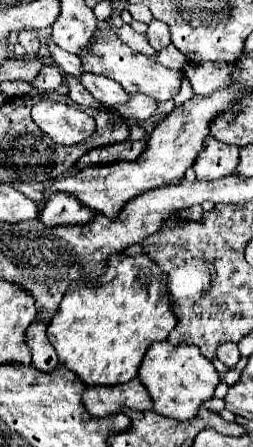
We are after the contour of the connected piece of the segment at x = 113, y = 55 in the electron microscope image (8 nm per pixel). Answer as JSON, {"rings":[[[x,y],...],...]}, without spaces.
{"rings":[[[115,27],[97,29],[93,33],[90,43],[91,46],[79,55],[85,73],[97,73],[97,75],[103,75],[103,77],[117,81],[125,89],[125,93],[129,93],[129,95],[143,93],[143,95],[153,97],[155,101],[167,101],[177,95],[181,79],[183,79],[183,71],[167,69],[167,67],[159,65],[155,59],[141,55],[141,53],[135,53],[133,49],[129,49],[125,43],[119,41],[119,37],[115,35]]]}

